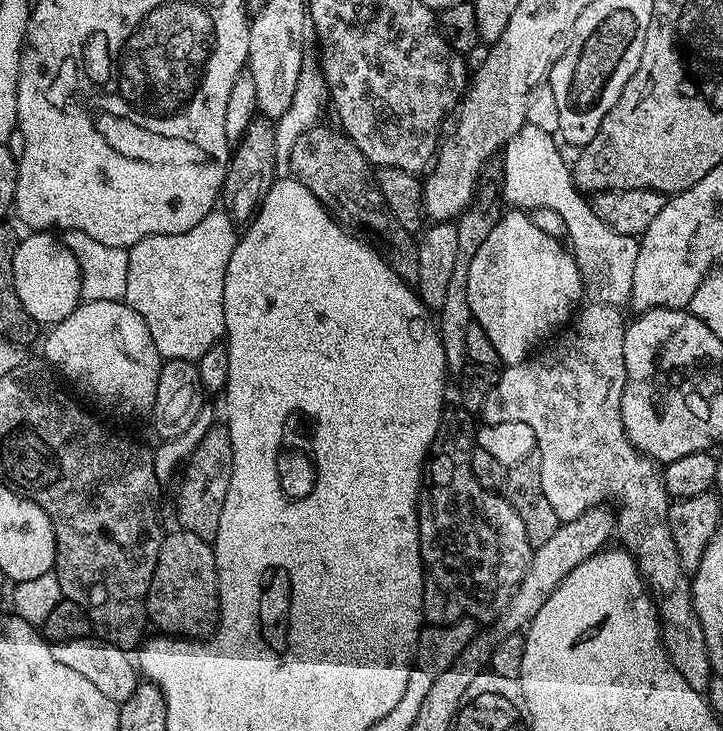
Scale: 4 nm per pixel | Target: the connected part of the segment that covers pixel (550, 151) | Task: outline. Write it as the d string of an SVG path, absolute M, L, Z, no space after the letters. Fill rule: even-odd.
M546 82L530 90L526 118L528 123L507 141L502 150L503 183L500 189L503 201L518 210L542 207L558 213L566 225L570 251L587 289L596 294L595 299L599 303L625 305L632 295L639 241L635 237L618 234L606 226L606 222L596 215L591 201L583 196L573 182L568 160L558 152L559 143L554 135L560 130L558 102L554 99L554 90ZM546 132L552 132L552 135Z

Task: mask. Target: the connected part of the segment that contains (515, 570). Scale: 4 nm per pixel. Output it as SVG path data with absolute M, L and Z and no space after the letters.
M445 407L440 415L436 437L428 450L428 459L424 462L420 497L416 503L416 537L424 563L424 619L428 624L453 624L456 620L467 619L477 622L495 620L508 604L518 582L522 582L522 574L526 574L532 561L534 549L526 538L522 518L514 514L514 506L510 506L503 495L483 488L478 478L474 478L470 458L477 425L472 424L472 420L473 413L462 407Z

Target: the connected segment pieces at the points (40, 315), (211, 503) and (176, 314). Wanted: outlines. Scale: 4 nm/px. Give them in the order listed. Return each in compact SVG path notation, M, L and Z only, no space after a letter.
M32 230L27 235L25 240L21 239L17 243L14 250L14 290L18 290L18 298L33 322L51 326L62 322L82 302L78 262L59 235L48 230Z
M217 426L208 431L198 442L196 449L186 457L180 476L180 489L176 492L176 520L183 531L198 534L198 538L215 541L218 534L218 521L222 519L222 505L226 502L226 490L230 490L230 474L234 470L234 446L230 446L230 434L227 427Z
M213 209L197 226L182 234L148 236L129 249L124 302L142 316L163 359L198 362L206 350L225 337L225 276L238 239L238 228L231 215L221 210Z

